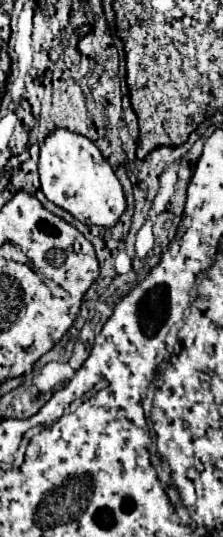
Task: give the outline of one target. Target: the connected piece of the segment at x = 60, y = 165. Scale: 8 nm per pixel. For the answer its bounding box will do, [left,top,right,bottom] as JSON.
[38,128,126,228]

